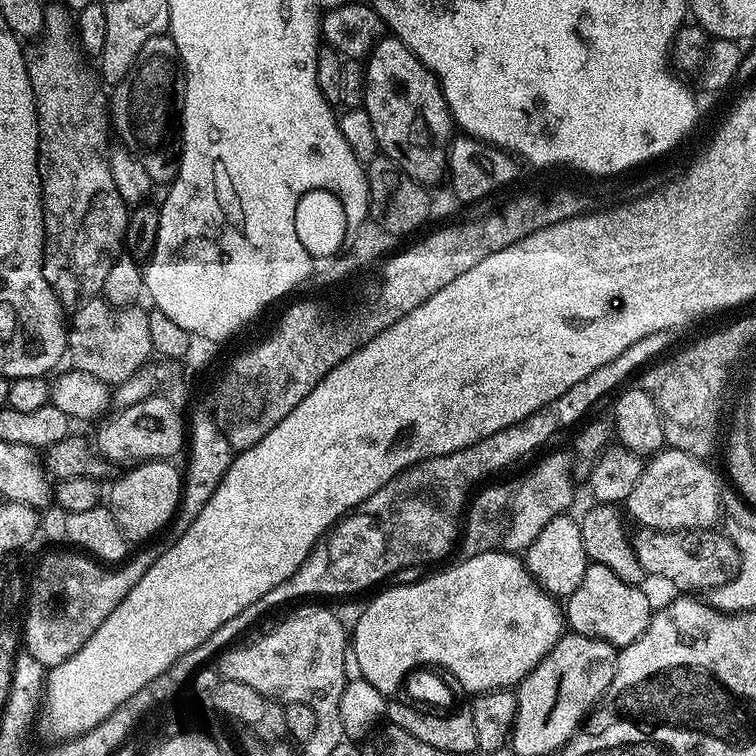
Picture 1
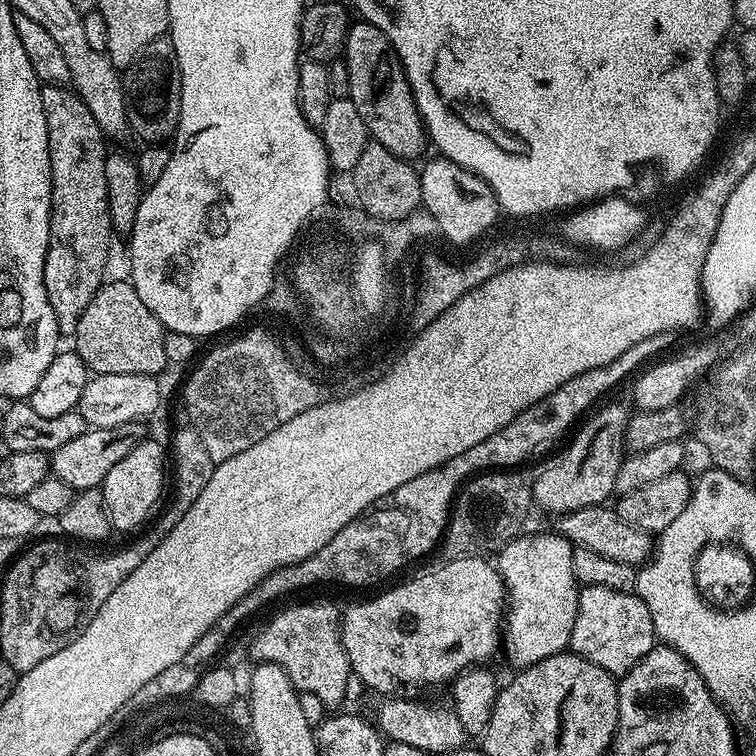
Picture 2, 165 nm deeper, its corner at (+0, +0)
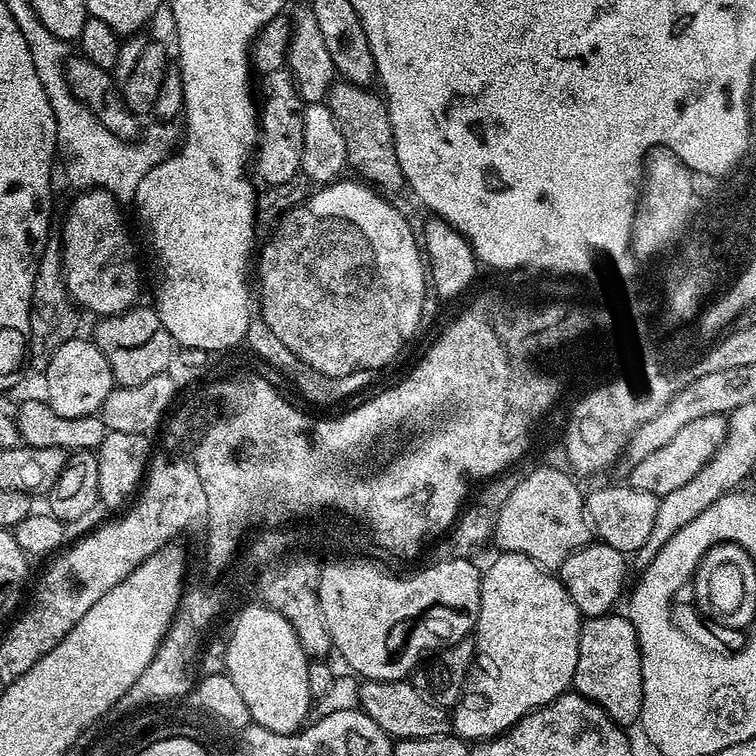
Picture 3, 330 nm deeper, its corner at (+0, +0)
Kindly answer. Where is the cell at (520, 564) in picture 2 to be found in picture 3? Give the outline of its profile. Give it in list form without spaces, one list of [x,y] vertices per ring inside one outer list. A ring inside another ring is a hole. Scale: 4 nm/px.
[[[500,552],[497,557],[497,560],[488,569],[486,567],[483,569],[480,577],[480,609],[478,610],[478,618],[476,619],[476,627],[474,629],[474,637],[476,639],[474,664],[476,668],[480,667],[480,673],[477,674],[476,681],[472,685],[469,683],[463,689],[458,701],[456,701],[450,712],[451,731],[465,742],[479,742],[490,740],[494,736],[501,736],[508,729],[513,728],[526,714],[530,714],[534,710],[554,702],[554,698],[558,698],[563,692],[569,691],[572,688],[574,670],[578,666],[578,638],[580,637],[582,617],[578,606],[574,606],[570,594],[566,594],[559,575],[553,574],[549,569],[541,568],[533,560],[526,558],[526,554]]]

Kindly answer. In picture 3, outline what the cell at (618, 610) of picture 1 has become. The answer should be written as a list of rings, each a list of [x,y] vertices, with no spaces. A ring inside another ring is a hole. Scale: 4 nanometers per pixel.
[[[609,614],[585,619],[578,638],[578,666],[572,688],[592,700],[615,724],[635,725],[642,710],[642,662],[640,643],[627,615]]]

